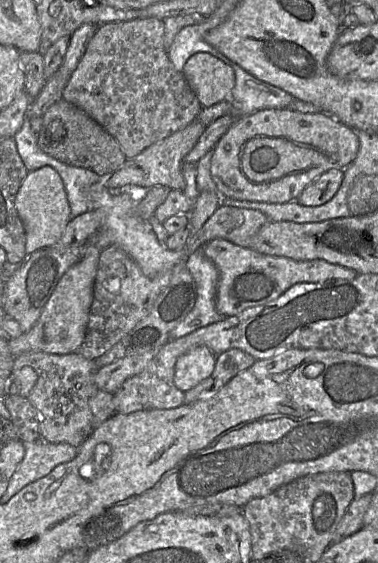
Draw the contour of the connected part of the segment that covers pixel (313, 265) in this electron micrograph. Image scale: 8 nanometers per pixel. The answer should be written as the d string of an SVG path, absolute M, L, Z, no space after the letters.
M220 238L209 241L201 250L219 271L216 308L225 317L239 314L247 308L268 304L297 283L353 279L359 275L354 269L323 259L295 260L271 256Z

